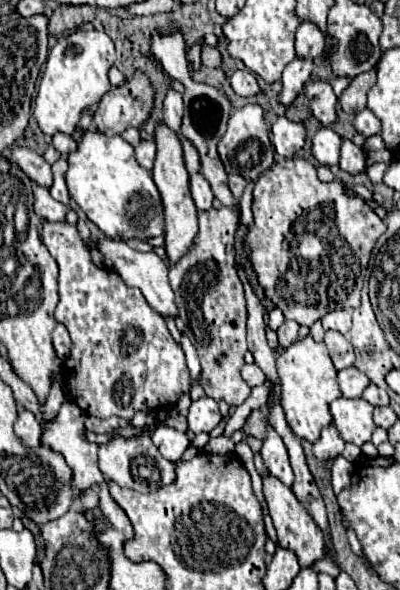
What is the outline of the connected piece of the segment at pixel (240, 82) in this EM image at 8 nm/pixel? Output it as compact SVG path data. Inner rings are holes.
M236 71L230 77L230 83L232 83L232 89L236 91L236 95L240 95L240 97L254 97L260 93L256 75L250 71Z

